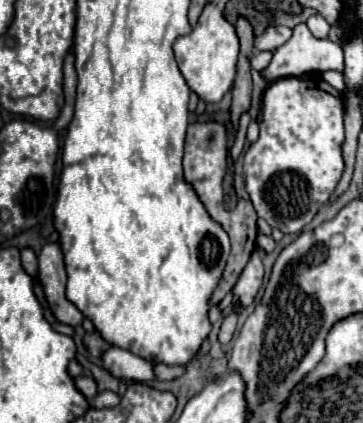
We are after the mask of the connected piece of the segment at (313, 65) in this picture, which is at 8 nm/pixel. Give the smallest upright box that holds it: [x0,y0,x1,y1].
[262,23,344,81]

